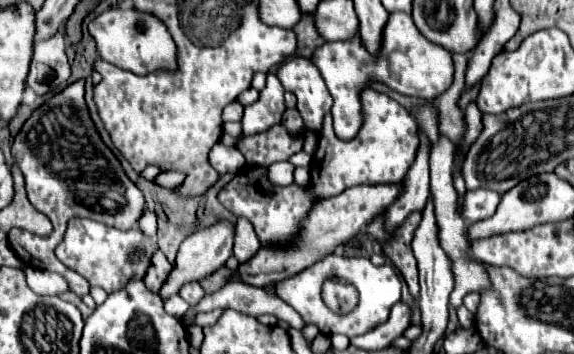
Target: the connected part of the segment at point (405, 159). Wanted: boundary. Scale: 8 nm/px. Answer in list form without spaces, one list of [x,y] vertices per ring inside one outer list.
[[[369,87],[361,91],[361,111],[363,125],[349,141],[341,141],[333,133],[333,119],[331,115],[325,115],[323,131],[319,133],[319,147],[311,161],[311,185],[299,187],[291,183],[287,187],[279,187],[269,181],[267,167],[247,165],[219,191],[217,197],[225,209],[229,209],[235,217],[245,217],[251,221],[261,247],[285,247],[293,243],[301,233],[301,221],[309,215],[309,209],[325,197],[339,195],[345,189],[363,183],[377,185],[401,181],[407,175],[419,149],[417,129],[413,129],[407,109],[385,93]]]

